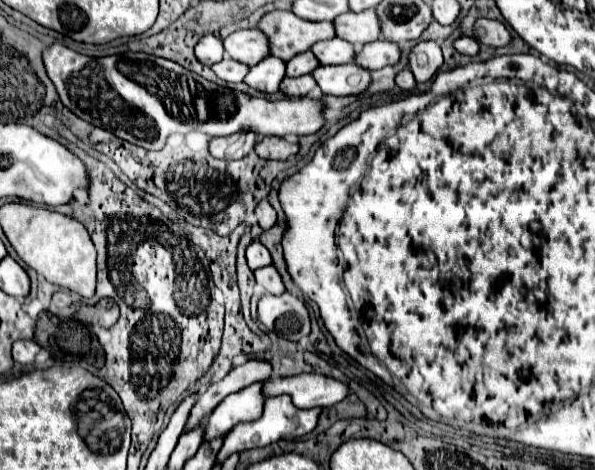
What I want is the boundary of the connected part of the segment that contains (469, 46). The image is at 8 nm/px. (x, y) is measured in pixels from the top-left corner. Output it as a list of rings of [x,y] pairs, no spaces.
[[[461,36],[453,42],[453,48],[461,54],[467,54],[467,56],[475,56],[479,52],[479,44],[475,38],[469,38],[469,36]]]

